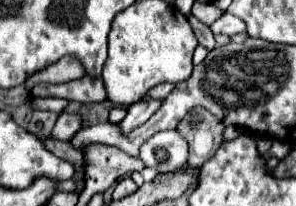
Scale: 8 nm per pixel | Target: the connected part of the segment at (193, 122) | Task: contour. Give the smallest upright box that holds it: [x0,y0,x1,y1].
[177,106,223,166]

